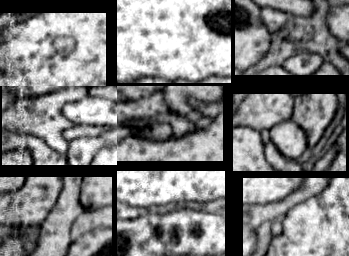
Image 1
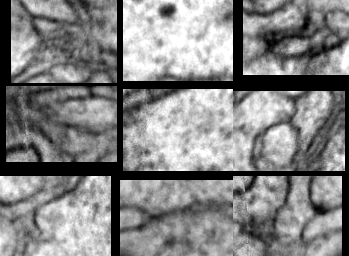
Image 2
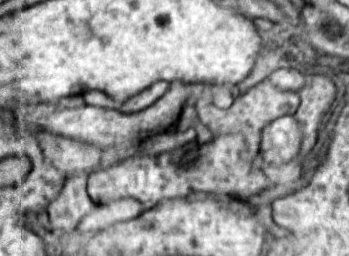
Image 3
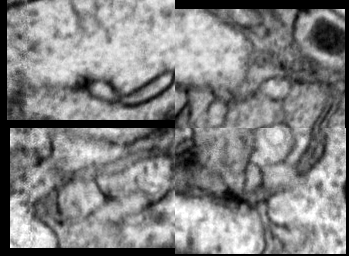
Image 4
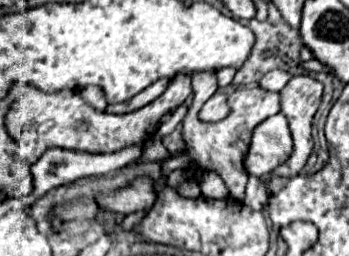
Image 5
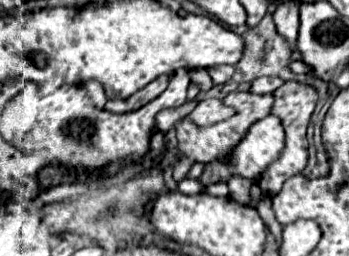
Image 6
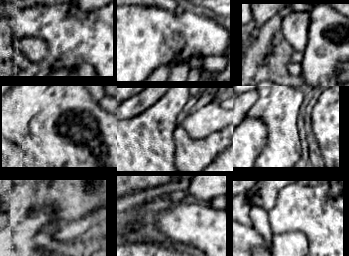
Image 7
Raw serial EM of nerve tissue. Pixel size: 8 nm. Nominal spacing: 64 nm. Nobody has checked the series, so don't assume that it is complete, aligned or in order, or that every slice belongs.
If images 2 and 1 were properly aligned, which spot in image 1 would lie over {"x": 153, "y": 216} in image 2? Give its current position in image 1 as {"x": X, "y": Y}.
{"x": 142, "y": 207}

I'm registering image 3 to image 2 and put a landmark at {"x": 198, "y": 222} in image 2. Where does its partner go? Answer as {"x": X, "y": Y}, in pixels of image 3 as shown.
{"x": 193, "y": 214}

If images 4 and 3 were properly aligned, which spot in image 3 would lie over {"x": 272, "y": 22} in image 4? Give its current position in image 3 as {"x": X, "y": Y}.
{"x": 276, "y": 14}

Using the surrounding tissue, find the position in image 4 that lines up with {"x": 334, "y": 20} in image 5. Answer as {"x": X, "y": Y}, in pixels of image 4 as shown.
{"x": 327, "y": 31}

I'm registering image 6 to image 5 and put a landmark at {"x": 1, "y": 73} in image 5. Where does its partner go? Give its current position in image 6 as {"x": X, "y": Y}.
{"x": 3, "y": 74}

